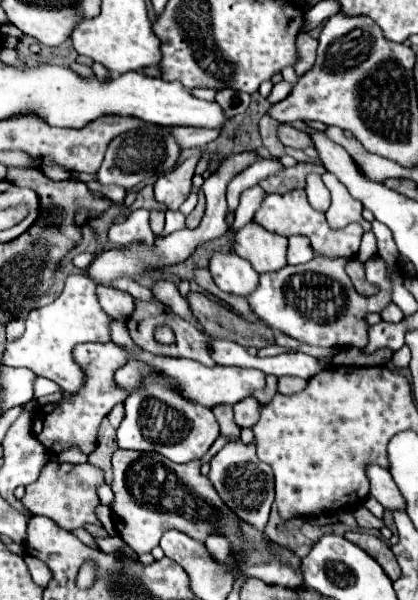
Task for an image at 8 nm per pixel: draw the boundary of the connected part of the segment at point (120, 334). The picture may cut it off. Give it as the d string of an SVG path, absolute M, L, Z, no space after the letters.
M116 319L110 321L110 337L112 337L112 341L118 341L120 345L126 345L128 349L136 349L136 345L130 343L130 337L126 333L124 321L116 321Z

